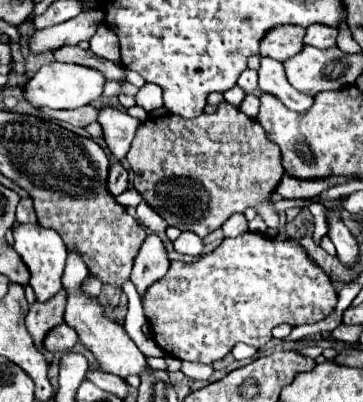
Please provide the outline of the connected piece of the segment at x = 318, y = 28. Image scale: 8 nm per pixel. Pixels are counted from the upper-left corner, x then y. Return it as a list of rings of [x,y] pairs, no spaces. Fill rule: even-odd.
[[[313,24],[311,28],[307,28],[305,44],[321,48],[321,50],[333,48],[333,46],[337,46],[337,32],[335,32],[335,28],[327,28],[323,24]]]

